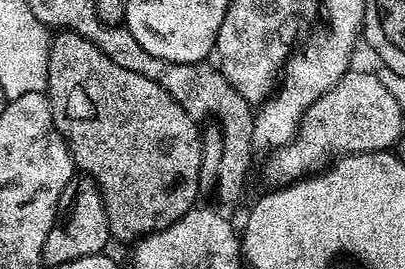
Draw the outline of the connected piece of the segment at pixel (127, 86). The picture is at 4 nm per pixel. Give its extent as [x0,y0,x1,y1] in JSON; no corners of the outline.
[46,30,201,243]

